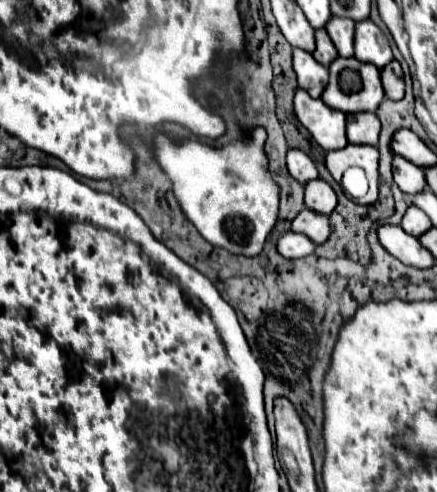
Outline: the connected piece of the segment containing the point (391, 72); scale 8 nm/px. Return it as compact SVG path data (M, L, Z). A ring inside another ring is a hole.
M392 60L380 70L382 86L386 92L386 98L390 100L402 100L404 98L404 80L402 80L402 68L398 60Z

